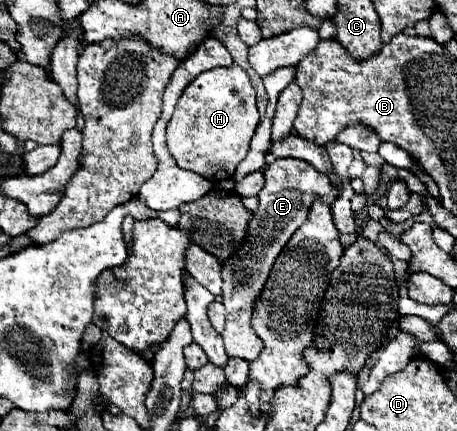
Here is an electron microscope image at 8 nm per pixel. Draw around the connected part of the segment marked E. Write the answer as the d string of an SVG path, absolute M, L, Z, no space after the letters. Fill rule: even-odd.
M300 159L274 161L272 165L264 167L264 177L266 177L266 185L258 195L260 207L250 221L246 243L240 249L240 253L236 253L236 257L222 263L222 279L224 279L222 303L228 313L222 339L224 339L226 355L238 357L244 361L254 361L262 349L260 339L256 339L256 333L250 327L252 301L260 295L260 289L266 283L278 253L294 235L294 231L306 221L308 211L316 199L322 199L326 205L332 207L332 203L340 197L340 191L336 189L336 185L332 185L326 173L318 173L312 165Z

